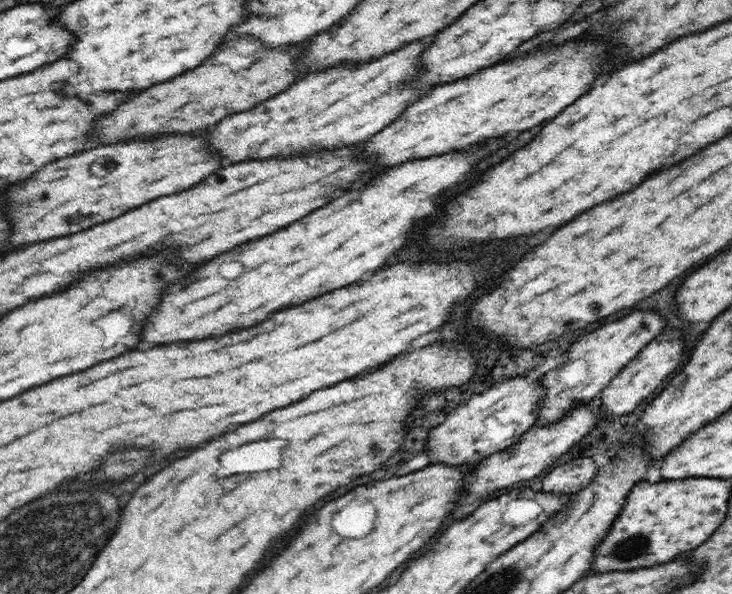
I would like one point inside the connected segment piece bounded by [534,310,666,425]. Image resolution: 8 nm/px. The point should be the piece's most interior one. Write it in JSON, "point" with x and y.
{"point":[596,358]}

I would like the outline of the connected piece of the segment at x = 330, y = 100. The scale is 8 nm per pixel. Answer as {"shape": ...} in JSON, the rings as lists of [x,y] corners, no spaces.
{"shape":[[[430,40],[410,42],[402,50],[364,64],[346,62],[328,70],[308,74],[282,94],[260,102],[254,110],[232,114],[210,132],[210,148],[230,162],[258,160],[270,156],[304,154],[312,150],[334,150],[368,140],[384,126],[394,122],[410,104],[426,92],[406,86],[418,70],[418,58]]]}

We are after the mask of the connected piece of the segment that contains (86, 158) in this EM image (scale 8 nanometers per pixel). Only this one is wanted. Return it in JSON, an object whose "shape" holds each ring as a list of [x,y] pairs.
{"shape":[[[204,132],[176,134],[176,136],[160,136],[160,138],[100,146],[100,148],[92,148],[82,154],[52,162],[42,170],[38,170],[26,182],[18,182],[10,190],[6,190],[4,198],[6,198],[6,204],[10,204],[8,216],[12,224],[10,242],[26,244],[26,242],[38,242],[38,240],[48,240],[56,236],[68,236],[68,234],[86,230],[90,226],[96,226],[100,222],[118,218],[120,214],[144,202],[150,202],[154,198],[188,190],[192,184],[202,182],[208,174],[214,174],[218,168],[222,168],[220,158],[216,154],[208,154],[206,144],[208,144],[208,136]]]}

